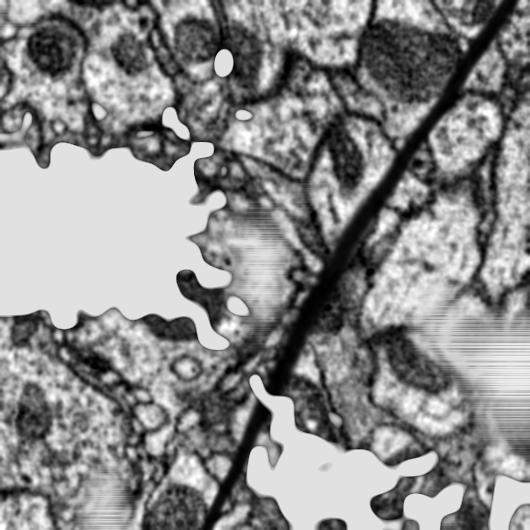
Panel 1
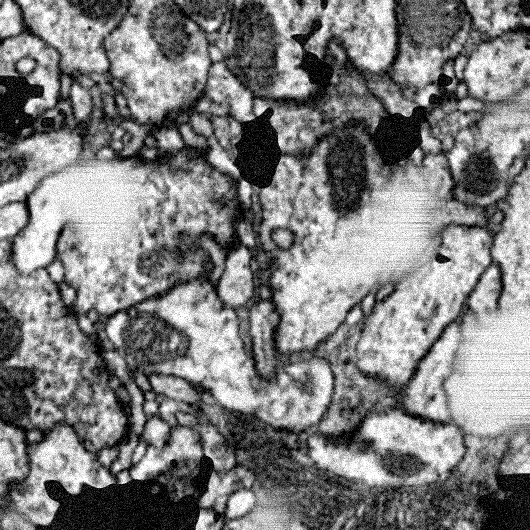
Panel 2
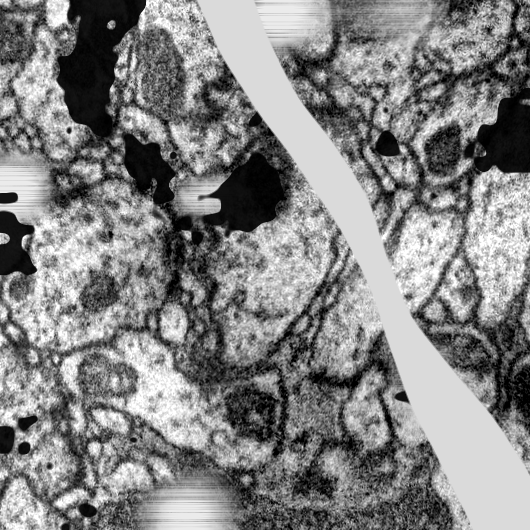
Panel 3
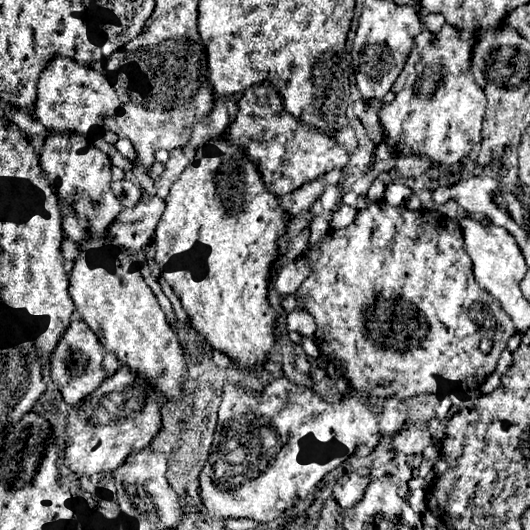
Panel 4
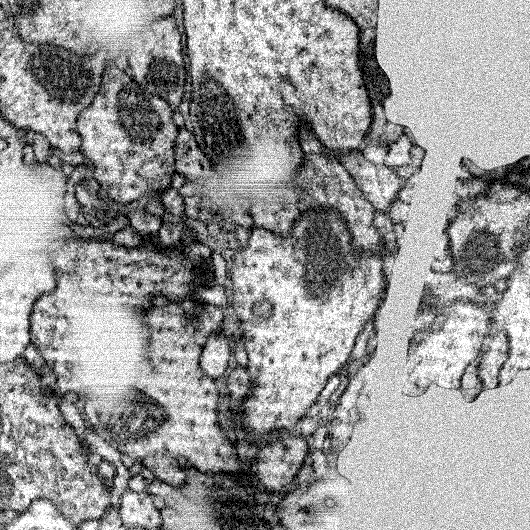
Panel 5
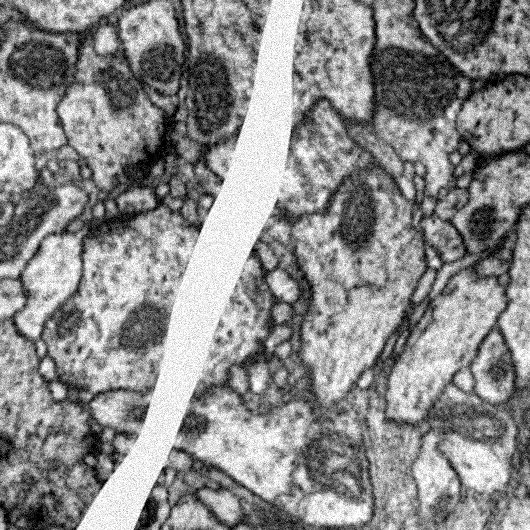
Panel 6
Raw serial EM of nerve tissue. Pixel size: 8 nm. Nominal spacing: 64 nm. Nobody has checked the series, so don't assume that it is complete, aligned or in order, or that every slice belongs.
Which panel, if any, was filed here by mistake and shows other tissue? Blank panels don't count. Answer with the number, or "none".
none

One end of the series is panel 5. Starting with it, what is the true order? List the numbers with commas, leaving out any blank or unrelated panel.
5, 2, 3, 6, 4, 1

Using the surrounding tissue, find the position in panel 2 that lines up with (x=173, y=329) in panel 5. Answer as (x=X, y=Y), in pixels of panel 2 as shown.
(x=193, y=252)

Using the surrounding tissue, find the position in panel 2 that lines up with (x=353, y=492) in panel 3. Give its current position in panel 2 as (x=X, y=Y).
(x=409, y=473)

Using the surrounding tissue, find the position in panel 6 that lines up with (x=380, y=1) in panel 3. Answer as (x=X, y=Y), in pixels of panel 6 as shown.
(x=421, y=76)

